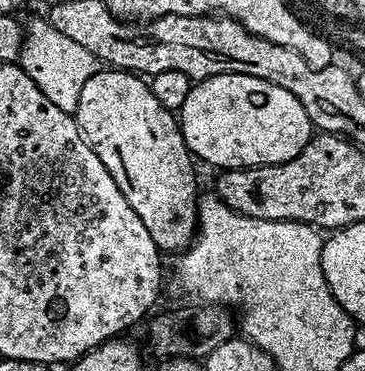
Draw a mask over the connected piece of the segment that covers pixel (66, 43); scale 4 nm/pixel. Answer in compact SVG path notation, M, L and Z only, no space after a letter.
M44 17L35 18L29 26L26 25L19 63L25 73L39 86L39 90L43 91L55 106L70 114L76 113L83 86L99 68L99 62L89 50L59 30L55 30Z

